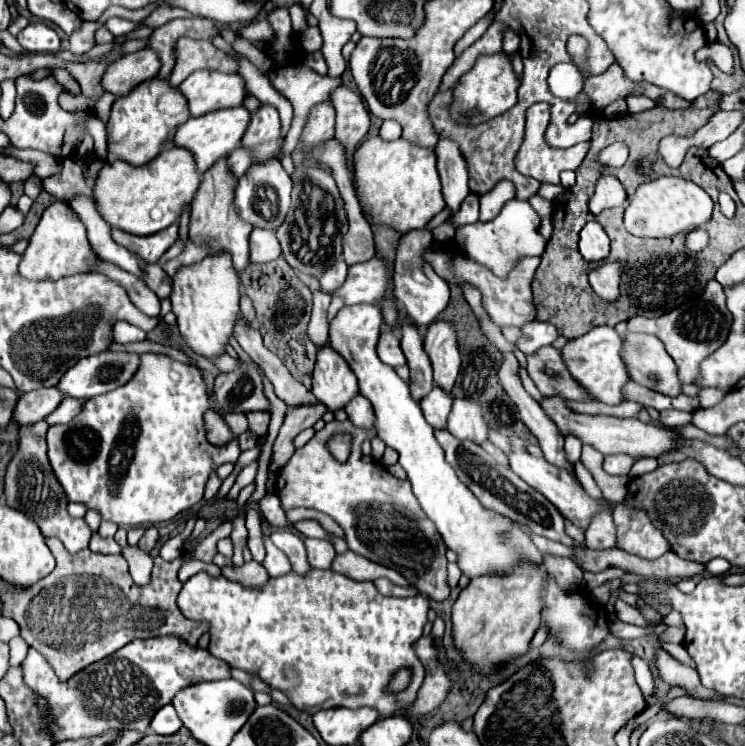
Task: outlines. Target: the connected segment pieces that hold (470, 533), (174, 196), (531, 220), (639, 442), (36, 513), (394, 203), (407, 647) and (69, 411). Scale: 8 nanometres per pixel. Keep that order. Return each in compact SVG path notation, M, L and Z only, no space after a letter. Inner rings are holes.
M375 304L343 306L329 326L329 342L345 360L359 380L359 392L373 404L377 416L377 436L399 452L399 464L407 472L423 512L435 522L447 548L459 554L459 568L469 578L485 572L501 572L513 566L517 558L541 560L531 540L523 540L519 528L503 522L495 512L485 510L475 494L457 478L455 470L445 462L443 450L433 436L433 428L423 418L423 412L409 394L407 382L403 382L391 366L385 366L377 356L377 342L381 334L383 316Z
M171 148L171 150L163 150L153 162L145 164L145 166L131 166L123 160L115 160L115 162L107 162L93 186L95 192L95 208L99 210L99 214L105 218L105 222L109 222L113 228L121 228L121 230L129 230L133 234L141 234L141 236L149 236L153 232L161 232L165 228L169 228L171 224L175 224L183 212L185 206L189 206L199 190L201 184L201 172L197 170L195 164L195 156L185 150L185 148Z
M513 198L503 206L503 210L493 220L461 226L455 234L455 242L467 254L471 254L473 260L487 266L493 274L505 278L505 274L509 270L513 270L513 266L517 264L519 258L543 254L547 240L539 234L539 222L541 222L539 214L533 210L533 206L527 200Z
M545 398L543 404L545 412L555 418L557 426L561 426L561 434L575 434L581 438L583 444L595 446L603 456L609 454L629 454L633 458L661 458L669 452L677 452L681 446L681 434L655 424L645 424L635 418L615 418L615 416L587 416L571 412L561 398Z
M45 420L29 424L29 426L21 426L19 448L17 448L13 460L7 468L7 476L5 476L5 496L7 496L9 506L25 512L33 522L37 522L43 536L59 538L71 554L77 554L79 550L89 546L91 530L87 528L83 518L75 520L75 518L69 518L69 514L67 514L65 492L61 490L57 478L53 478L53 470L51 470L47 454L45 454L47 428L49 428L49 424Z
M379 136L367 138L357 150L357 186L365 194L365 208L377 222L389 222L401 234L413 228L425 228L435 214L445 208L441 194L441 178L437 172L435 148L413 144L405 138L387 142Z
M311 568L307 574L297 574L291 570L285 576L269 578L265 586L257 588L231 582L225 576L221 578L199 572L183 584L177 602L185 618L211 624L211 642L207 650L215 658L233 668L257 674L263 682L287 694L295 708L309 714L337 706L371 706L381 714L381 718L389 718L413 706L417 690L425 678L423 664L413 648L413 644L423 636L423 626L427 622L425 612L429 610L429 600L425 596L387 598L377 592L373 582L355 582L333 570ZM401 666L409 666L413 672L409 688L401 694L385 694L385 684Z
M65 398L65 402L61 402L61 406L53 414L49 414L47 422L51 426L53 424L65 424L65 422L69 422L71 418L75 418L81 412L83 404L85 404L83 398Z

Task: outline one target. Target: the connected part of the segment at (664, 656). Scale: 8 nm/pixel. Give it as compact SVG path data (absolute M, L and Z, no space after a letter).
M663 648L655 650L655 668L659 672L659 678L669 684L669 686L679 686L687 690L687 696L691 698L699 698L699 700L713 700L713 702L723 702L723 696L715 690L709 690L701 684L697 670L693 670L691 666L675 660L669 652L665 652Z

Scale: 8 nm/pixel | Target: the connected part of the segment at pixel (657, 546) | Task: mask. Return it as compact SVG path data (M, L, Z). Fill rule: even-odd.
M625 504L617 506L615 526L619 548L629 554L653 560L671 550L667 538L657 530L657 526L653 526L645 508L631 508Z

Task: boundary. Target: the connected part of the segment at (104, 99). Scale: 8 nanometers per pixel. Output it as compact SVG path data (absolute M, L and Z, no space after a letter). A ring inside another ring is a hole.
M105 92L101 98L99 98L99 102L95 104L95 112L99 114L99 118L101 120L107 120L109 118L109 110L111 110L111 104L115 102L115 94L111 94L111 92Z

